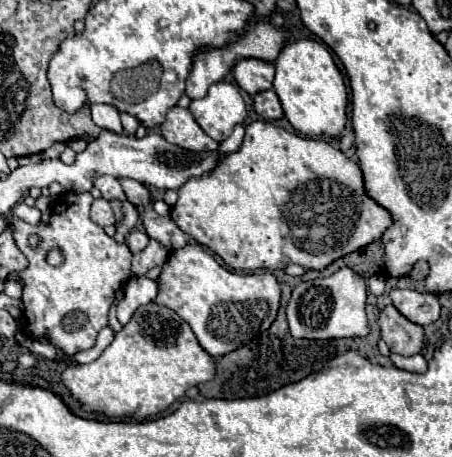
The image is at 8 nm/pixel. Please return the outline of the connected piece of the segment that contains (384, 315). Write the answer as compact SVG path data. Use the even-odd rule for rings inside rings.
M393 305L385 307L379 315L381 339L389 345L391 353L417 355L423 347L423 327L405 319Z

